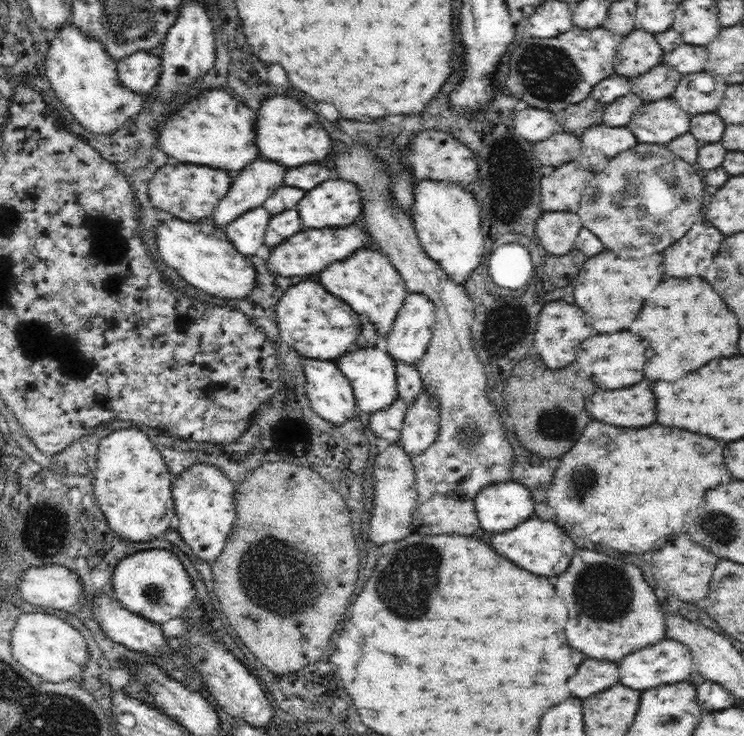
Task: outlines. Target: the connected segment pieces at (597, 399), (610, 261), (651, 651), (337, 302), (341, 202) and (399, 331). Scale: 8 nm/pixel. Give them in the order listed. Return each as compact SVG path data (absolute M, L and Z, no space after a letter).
M642 380L632 388L594 394L586 400L586 408L596 420L606 424L638 428L656 422L656 398L648 380Z
M605 250L600 256L588 258L584 268L586 272L580 274L582 284L576 286L574 296L576 304L590 316L594 326L600 332L618 332L632 324L636 314L640 312L646 296L650 290L656 288L660 282L660 272L656 268L662 264L662 258L646 258L646 260L622 260L611 251Z
M660 640L648 648L642 648L638 652L628 654L620 662L620 682L624 686L630 686L634 690L646 690L646 688L656 688L660 684L672 684L672 682L686 681L690 670L692 670L693 656L690 649L676 640Z
M300 282L290 286L276 302L276 318L281 339L302 356L318 360L335 360L346 354L360 334L358 314L344 304L344 300L328 294L318 282Z
M326 180L306 192L304 200L298 204L298 212L302 214L302 228L342 228L360 216L360 192L352 181Z
M407 293L382 346L393 359L416 365L430 344L435 314L435 304L427 296Z

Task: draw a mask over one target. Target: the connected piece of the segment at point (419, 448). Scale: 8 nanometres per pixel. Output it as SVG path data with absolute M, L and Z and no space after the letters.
M424 388L407 408L399 441L410 457L422 454L438 436L439 406L438 401Z

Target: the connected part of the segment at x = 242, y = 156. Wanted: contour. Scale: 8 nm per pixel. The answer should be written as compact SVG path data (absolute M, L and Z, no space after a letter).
M210 90L194 100L180 101L182 104L168 112L166 122L158 129L158 146L176 160L190 164L204 164L222 170L242 170L260 158L256 146L256 112L238 100L232 100L224 90Z

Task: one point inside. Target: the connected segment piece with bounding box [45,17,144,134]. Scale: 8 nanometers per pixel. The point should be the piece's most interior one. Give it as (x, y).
(83, 75)

